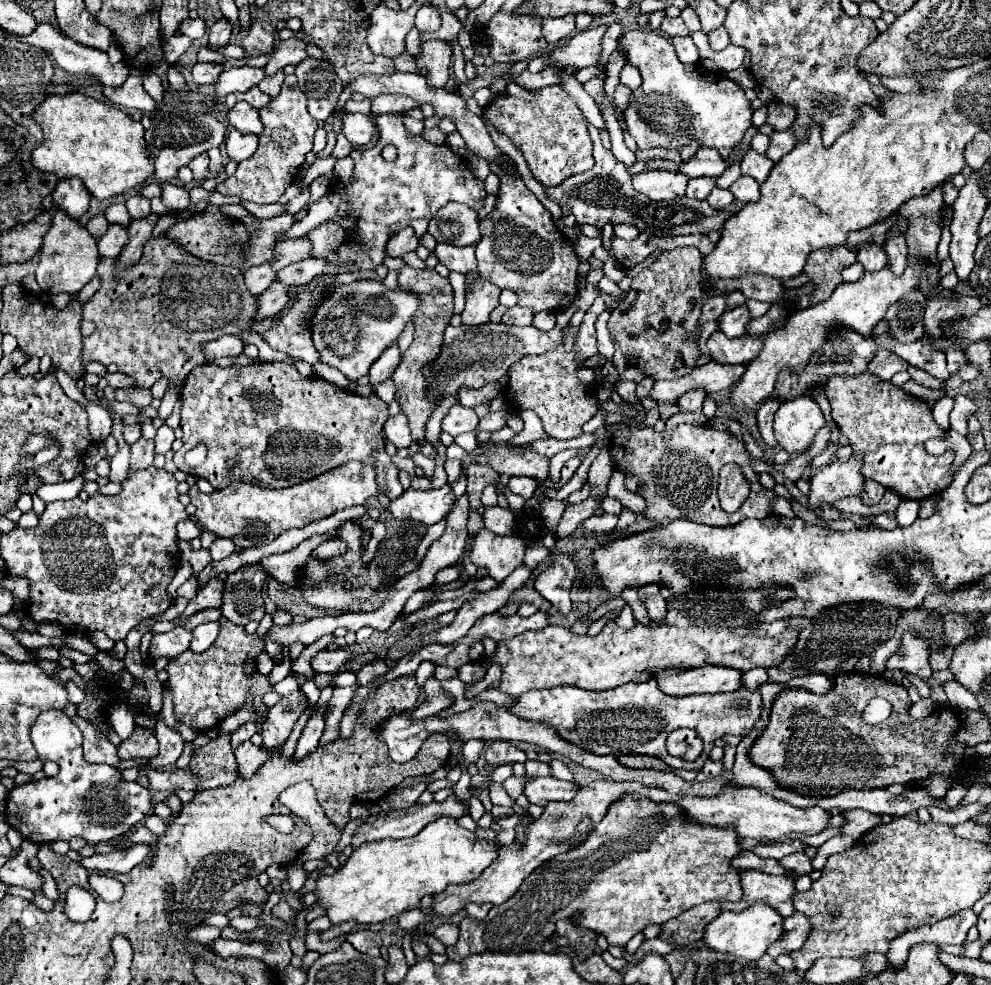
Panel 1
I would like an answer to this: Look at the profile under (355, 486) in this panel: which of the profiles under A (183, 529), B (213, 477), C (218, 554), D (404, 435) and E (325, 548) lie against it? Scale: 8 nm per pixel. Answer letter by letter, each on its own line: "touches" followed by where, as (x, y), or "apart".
A: touches (197, 523)
B: touches (293, 485)
C: touches (227, 537)
D: apart
E: apart

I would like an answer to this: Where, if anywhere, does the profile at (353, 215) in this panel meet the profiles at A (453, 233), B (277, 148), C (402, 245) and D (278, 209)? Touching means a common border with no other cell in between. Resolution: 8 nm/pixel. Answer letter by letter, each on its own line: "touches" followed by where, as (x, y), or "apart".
A: touches (446, 204)
B: apart
C: touches (411, 228)
D: apart

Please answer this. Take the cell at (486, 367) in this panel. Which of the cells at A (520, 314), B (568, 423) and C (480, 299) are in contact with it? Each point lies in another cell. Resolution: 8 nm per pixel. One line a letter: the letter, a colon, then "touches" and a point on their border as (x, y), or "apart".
A: touches (515, 325)
B: touches (531, 355)
C: touches (475, 324)

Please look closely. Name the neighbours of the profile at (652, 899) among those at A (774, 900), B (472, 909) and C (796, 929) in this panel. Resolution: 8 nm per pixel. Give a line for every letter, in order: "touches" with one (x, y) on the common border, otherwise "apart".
A: touches (741, 890)
B: touches (481, 919)
C: apart

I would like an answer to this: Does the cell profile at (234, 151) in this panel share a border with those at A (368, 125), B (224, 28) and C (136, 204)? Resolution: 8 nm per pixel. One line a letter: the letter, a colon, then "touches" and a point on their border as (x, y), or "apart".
A: apart
B: apart
C: apart

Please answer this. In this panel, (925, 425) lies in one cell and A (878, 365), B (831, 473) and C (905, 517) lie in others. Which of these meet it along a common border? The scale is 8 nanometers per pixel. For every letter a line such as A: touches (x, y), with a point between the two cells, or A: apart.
A: touches (876, 377)
B: touches (860, 467)
C: touches (912, 499)

